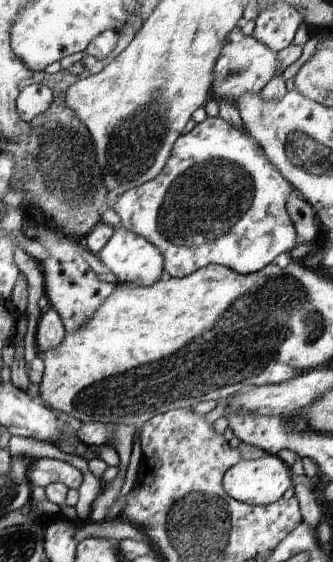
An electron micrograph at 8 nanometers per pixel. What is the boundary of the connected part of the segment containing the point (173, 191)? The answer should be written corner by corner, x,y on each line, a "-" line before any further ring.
208,116
204,121
195,125
195,128
191,129
189,133
178,139
178,142
174,144
173,153
170,155
166,166
153,180
143,186
127,191
121,197
115,199
113,205
115,212
121,218
120,227
142,236
145,240
149,240
162,253
162,256
166,259
167,276
169,275
171,278
186,278
195,271
202,270
203,267
208,267
211,264
230,268
239,274
253,274
263,270
279,253
289,253
297,245
294,221
290,219
287,212
287,199
291,197
293,191
293,185
267,159
261,145
247,132
245,127
235,127
235,125
224,121
220,116

